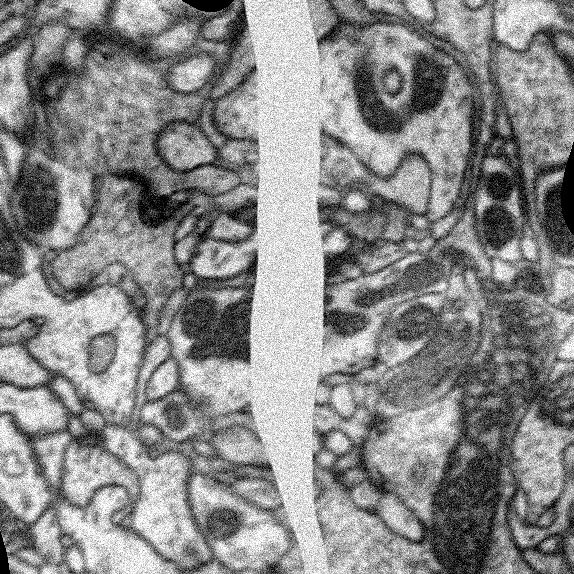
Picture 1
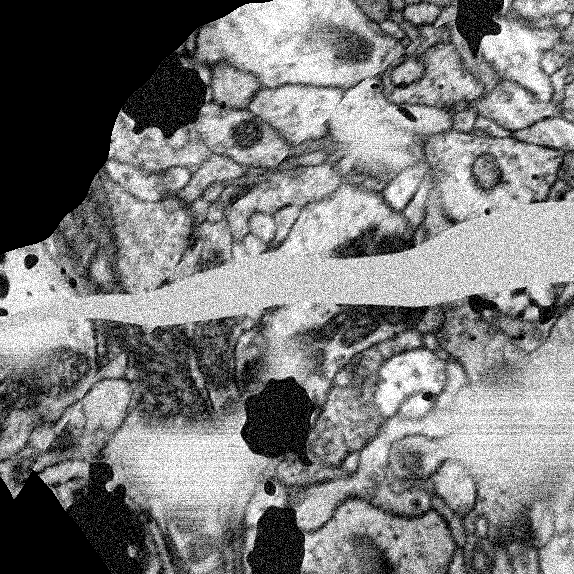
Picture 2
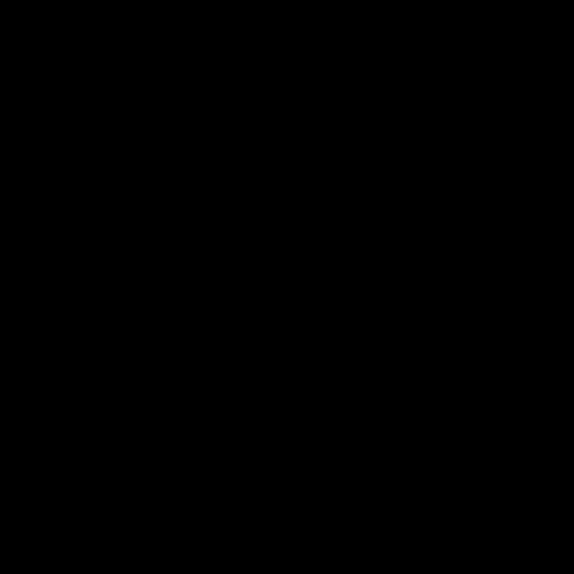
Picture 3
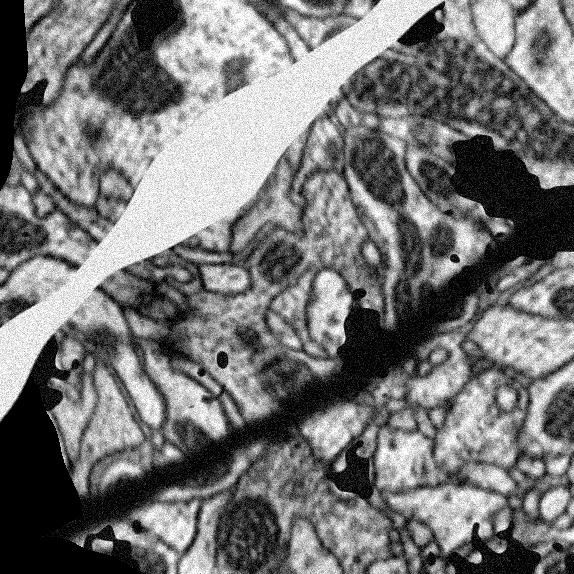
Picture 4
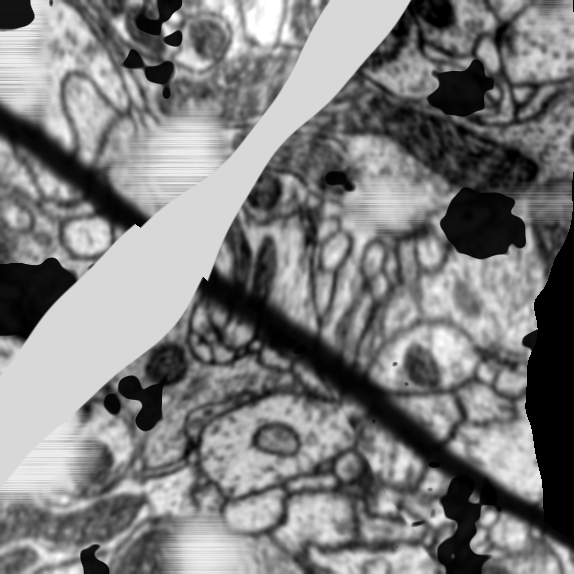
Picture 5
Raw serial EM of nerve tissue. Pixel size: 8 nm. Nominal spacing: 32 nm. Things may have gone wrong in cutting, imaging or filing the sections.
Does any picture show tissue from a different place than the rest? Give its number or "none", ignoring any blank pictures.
none

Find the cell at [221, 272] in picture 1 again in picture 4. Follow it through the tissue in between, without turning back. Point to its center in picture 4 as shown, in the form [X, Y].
[334, 312]

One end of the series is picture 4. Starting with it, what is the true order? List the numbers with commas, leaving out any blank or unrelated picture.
4, 2, 5, 1

